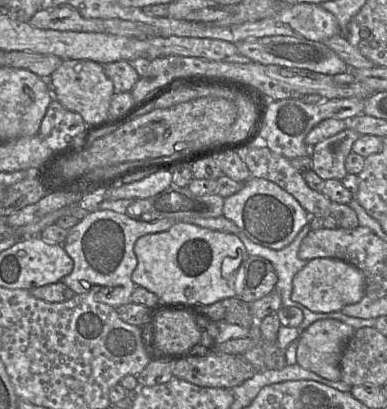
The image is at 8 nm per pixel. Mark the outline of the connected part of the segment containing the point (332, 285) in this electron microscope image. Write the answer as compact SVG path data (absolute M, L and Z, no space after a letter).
M315 258L294 276L291 298L311 310L312 312L336 312L341 311L344 306L358 303L365 293L365 281L363 274L353 265L338 258Z

